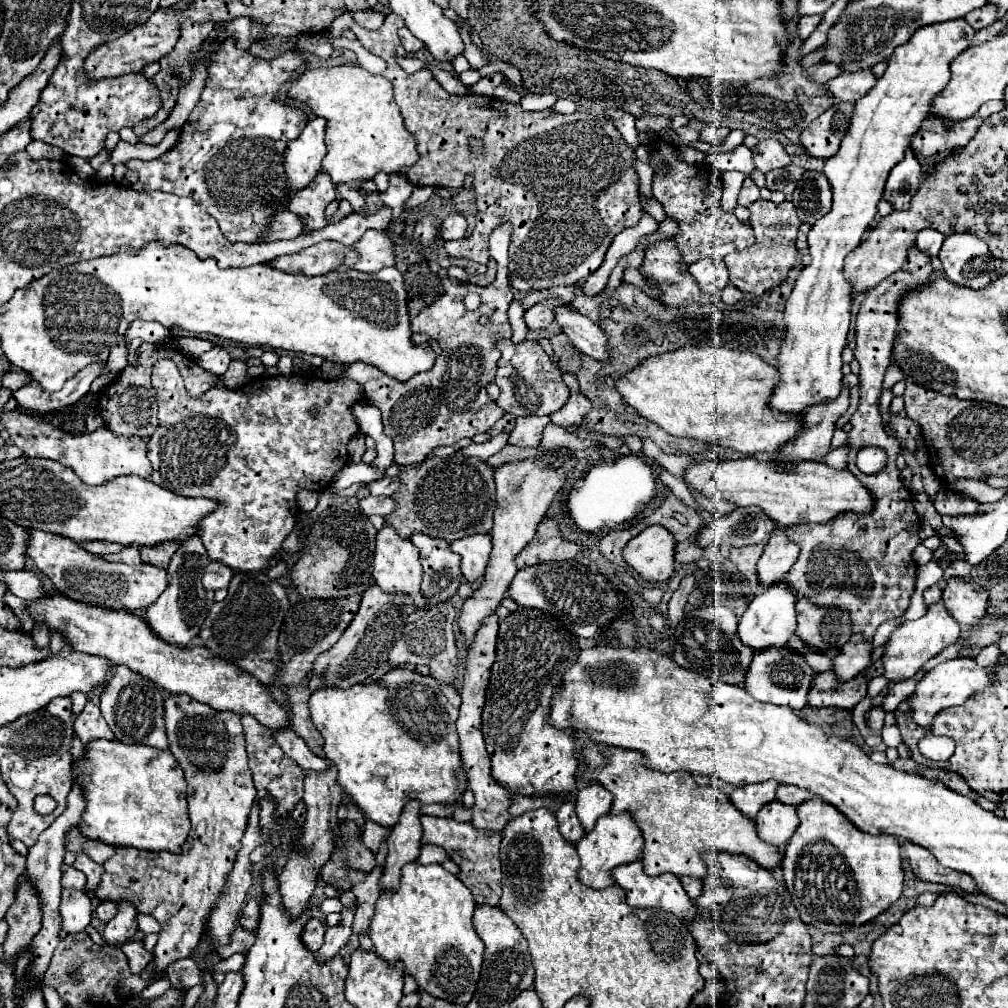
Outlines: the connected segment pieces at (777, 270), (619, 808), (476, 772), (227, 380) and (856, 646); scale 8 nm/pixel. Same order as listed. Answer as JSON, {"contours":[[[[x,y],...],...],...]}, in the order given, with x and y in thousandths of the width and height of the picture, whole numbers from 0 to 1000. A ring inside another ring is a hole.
{"contours":[[[[754,196],[742,208],[746,212],[744,222],[746,222],[748,232],[750,232],[750,242],[746,242],[738,250],[722,252],[718,256],[718,262],[724,270],[724,282],[734,286],[736,290],[756,294],[762,286],[774,282],[782,274],[784,266],[790,262],[792,248],[788,244],[788,238],[792,232],[794,218],[790,214],[788,204],[782,198],[778,198],[776,202],[768,202],[768,200]]],[[[599,742],[597,748],[603,752],[603,756],[595,762],[585,762],[579,746],[573,744],[571,746],[571,752],[573,752],[571,772],[581,778],[591,776],[591,778],[603,782],[603,786],[607,786],[607,790],[609,790],[605,808],[623,806],[627,810],[627,813],[633,817],[635,825],[639,827],[639,843],[637,843],[635,855],[637,855],[641,867],[647,869],[647,867],[667,865],[671,869],[688,869],[688,871],[698,873],[698,869],[702,869],[702,863],[698,861],[698,853],[692,849],[700,843],[718,843],[724,847],[736,847],[736,849],[750,853],[760,863],[770,861],[770,857],[776,853],[776,849],[770,845],[770,841],[766,841],[764,837],[758,837],[750,829],[750,817],[746,813],[742,813],[736,806],[730,806],[724,792],[718,786],[714,786],[712,782],[690,778],[685,766],[667,766],[667,768],[651,766],[651,764],[635,758],[635,748],[627,746],[627,744]]],[[[492,605],[478,615],[478,621],[474,623],[460,655],[460,679],[456,685],[458,690],[458,700],[456,700],[456,710],[452,714],[454,730],[456,730],[456,746],[458,746],[458,756],[460,764],[464,768],[464,778],[466,784],[470,786],[470,800],[468,800],[468,819],[472,823],[482,823],[486,827],[496,827],[500,819],[506,815],[506,786],[500,786],[496,778],[492,778],[486,770],[486,752],[480,740],[480,730],[478,730],[478,702],[482,694],[482,683],[486,675],[486,663],[492,655],[492,633],[494,633],[494,621],[496,613]]],[[[230,357],[228,359],[228,365],[226,365],[226,369],[220,373],[220,379],[222,379],[222,383],[224,385],[228,385],[228,387],[232,387],[232,385],[238,385],[238,383],[242,383],[244,381],[244,359],[238,359],[238,357]]],[[[845,629],[843,635],[831,645],[825,653],[825,667],[829,669],[831,677],[847,675],[855,669],[855,665],[863,657],[863,637],[857,637],[855,631]]]]}

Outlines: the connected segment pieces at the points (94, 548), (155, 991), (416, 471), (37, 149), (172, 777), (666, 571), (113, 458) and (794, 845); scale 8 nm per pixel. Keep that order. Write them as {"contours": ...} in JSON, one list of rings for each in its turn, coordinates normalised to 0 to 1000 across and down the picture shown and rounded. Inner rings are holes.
{"contours":[[[[81,538],[81,544],[85,544],[93,552],[103,552],[107,548],[119,548],[123,546],[121,540],[107,540],[107,538]]],[[[161,970],[161,972],[157,972],[157,974],[151,974],[151,976],[147,976],[141,984],[139,984],[139,992],[149,992],[149,990],[157,990],[157,988],[161,988],[163,984],[165,984],[165,980],[169,978],[169,974],[167,974],[167,970]]],[[[448,450],[442,454],[431,452],[421,456],[419,462],[401,462],[397,466],[397,482],[389,490],[393,504],[389,510],[381,512],[383,520],[393,526],[397,534],[407,534],[411,528],[419,526],[427,534],[438,534],[442,538],[456,536],[460,532],[486,528],[488,526],[488,510],[492,506],[492,488],[490,488],[490,464],[476,454],[462,454],[456,450]]],[[[32,139],[26,147],[26,151],[34,157],[34,159],[40,159],[40,157],[56,157],[60,159],[62,157],[62,149],[56,147],[56,145],[50,145],[50,143],[44,143],[40,139]]],[[[91,734],[83,740],[83,752],[75,756],[73,776],[81,782],[85,802],[77,823],[97,835],[105,835],[111,839],[129,839],[137,843],[151,843],[151,845],[179,845],[188,813],[185,806],[185,774],[179,758],[171,750],[169,744],[159,746],[157,742],[147,742],[139,738],[121,738],[117,734]]],[[[643,522],[619,542],[621,560],[641,577],[661,577],[669,567],[669,532],[657,522]]],[[[20,407],[2,411],[2,421],[6,423],[14,440],[24,448],[24,452],[58,456],[63,462],[71,464],[77,470],[77,474],[85,480],[105,480],[117,472],[131,470],[139,474],[149,474],[151,470],[151,462],[145,452],[145,438],[141,435],[113,433],[107,425],[99,425],[91,431],[67,431],[48,421],[42,413],[30,413]]],[[[804,792],[790,804],[796,815],[780,839],[776,865],[780,883],[798,917],[833,927],[863,915],[895,889],[897,865],[887,829],[857,829],[857,825],[849,825],[829,802],[813,792]]]]}

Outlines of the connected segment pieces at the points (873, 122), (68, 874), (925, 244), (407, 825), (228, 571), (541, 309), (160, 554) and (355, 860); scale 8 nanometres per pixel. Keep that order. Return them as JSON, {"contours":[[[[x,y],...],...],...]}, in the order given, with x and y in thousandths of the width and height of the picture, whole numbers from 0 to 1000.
{"contours":[[[[956,18],[935,22],[935,24],[923,24],[921,28],[909,30],[909,34],[901,44],[897,44],[895,48],[889,48],[871,83],[849,101],[843,117],[843,125],[835,137],[833,149],[829,155],[819,159],[819,165],[817,165],[817,173],[825,185],[825,194],[827,194],[825,208],[817,216],[813,216],[802,230],[802,250],[806,254],[806,260],[802,266],[796,266],[794,274],[788,280],[788,288],[780,298],[780,306],[778,306],[780,331],[778,331],[774,351],[772,351],[772,361],[770,361],[774,377],[762,397],[764,407],[796,413],[804,403],[817,401],[821,397],[831,395],[835,387],[833,349],[839,343],[839,331],[843,323],[843,304],[845,304],[845,292],[835,272],[837,256],[853,242],[855,232],[861,228],[863,220],[871,212],[869,202],[875,196],[877,183],[883,169],[897,157],[897,151],[903,145],[903,137],[911,131],[915,119],[925,109],[927,97],[938,87],[942,79],[942,62],[962,46],[964,36],[966,36],[966,28]]],[[[62,859],[62,879],[63,881],[75,881],[75,883],[83,883],[83,873],[85,869],[75,863],[73,859]]],[[[917,228],[911,232],[909,236],[909,246],[913,246],[917,252],[921,254],[931,254],[933,246],[935,246],[935,240],[937,240],[937,232],[933,232],[931,228]]],[[[405,794],[401,800],[401,806],[397,810],[397,815],[389,821],[389,827],[385,829],[385,849],[381,867],[377,871],[377,883],[393,883],[397,877],[397,863],[401,857],[411,855],[417,849],[417,831],[419,831],[419,819],[415,819],[415,794]]],[[[210,558],[210,560],[204,563],[202,571],[200,571],[200,579],[202,579],[204,585],[214,587],[214,585],[218,585],[218,583],[226,583],[230,569],[232,569],[230,563],[226,563],[226,562],[218,560],[218,558]]],[[[544,298],[544,300],[536,300],[536,302],[528,304],[526,308],[522,308],[520,310],[520,319],[522,319],[524,327],[540,327],[540,325],[544,325],[544,321],[550,317],[550,313],[548,313],[550,304],[556,304],[556,300]]],[[[159,540],[159,544],[141,544],[141,558],[153,560],[157,563],[165,563],[169,560],[171,550],[177,546],[179,540]]],[[[337,815],[337,839],[329,845],[327,855],[319,859],[317,871],[335,881],[337,885],[343,885],[349,881],[345,863],[357,863],[357,865],[369,865],[373,859],[371,847],[355,833],[355,819],[351,815]]]]}

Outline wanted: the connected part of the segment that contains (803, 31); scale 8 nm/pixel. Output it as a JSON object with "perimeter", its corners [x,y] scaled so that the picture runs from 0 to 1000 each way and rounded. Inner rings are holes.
{"perimeter":[[[805,15],[805,16],[796,16],[794,20],[792,20],[792,38],[794,40],[800,40],[808,30],[810,30],[810,26],[813,24],[815,20],[815,15]]]}

